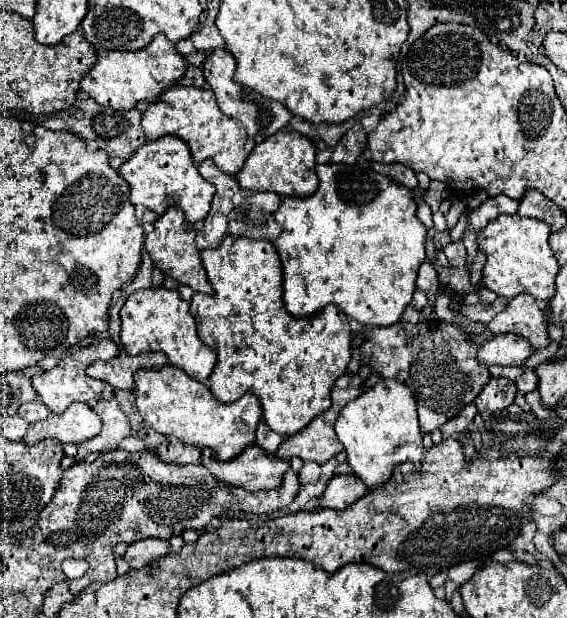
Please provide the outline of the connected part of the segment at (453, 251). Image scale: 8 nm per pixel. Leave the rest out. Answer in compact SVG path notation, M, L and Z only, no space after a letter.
M450 243L443 249L449 263L453 267L466 266L467 252L462 245L459 247L457 243Z

